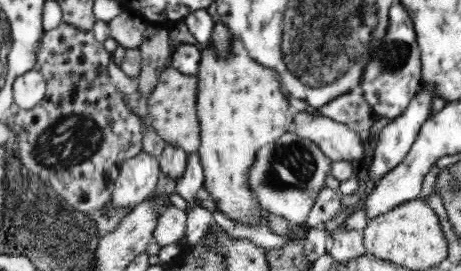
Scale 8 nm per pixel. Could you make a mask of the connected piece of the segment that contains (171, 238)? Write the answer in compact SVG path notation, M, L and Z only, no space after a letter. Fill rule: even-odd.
M175 205L165 208L165 212L157 220L153 241L161 247L169 246L169 244L179 245L179 240L185 236L186 218L185 211L181 211Z

